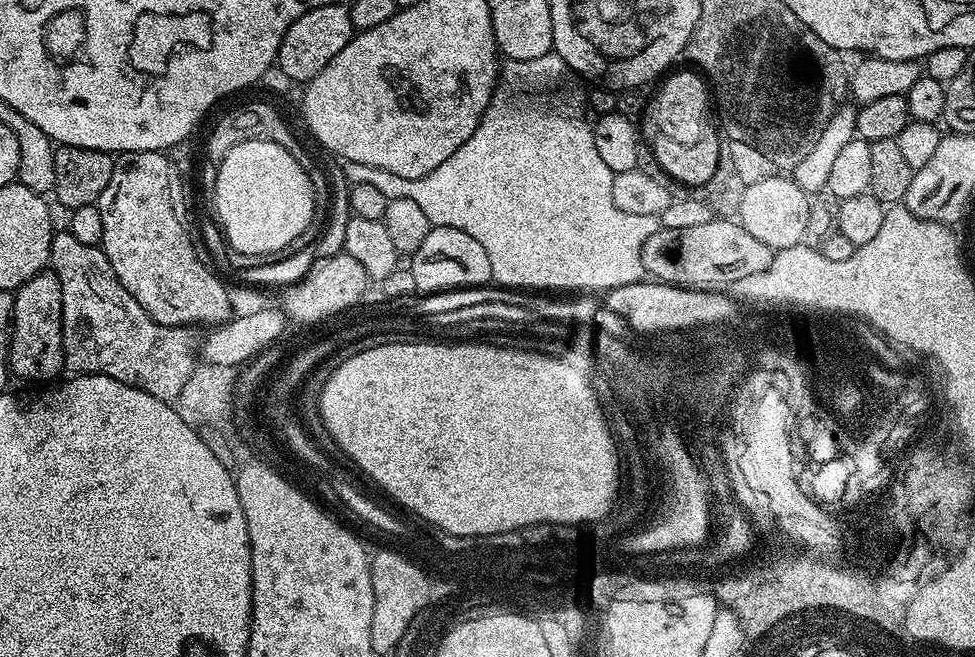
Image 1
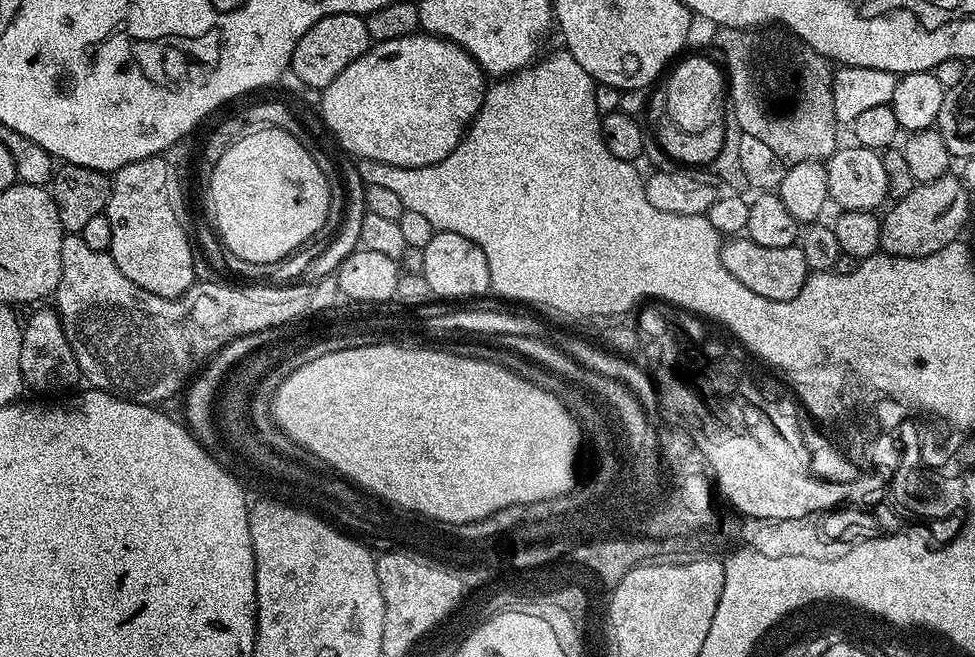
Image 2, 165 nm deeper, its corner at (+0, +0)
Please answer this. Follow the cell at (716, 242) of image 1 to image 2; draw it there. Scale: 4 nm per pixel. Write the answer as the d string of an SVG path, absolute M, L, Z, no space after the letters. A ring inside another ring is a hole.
M741 234L725 239L720 245L720 261L746 286L746 290L754 290L762 298L770 298L774 302L790 302L790 298L798 298L802 286L806 286L809 278L806 266L806 254L802 254L799 243L790 246L758 246L758 242Z

